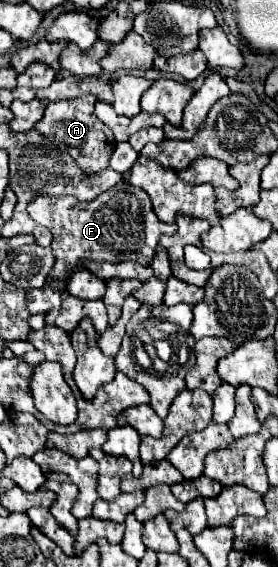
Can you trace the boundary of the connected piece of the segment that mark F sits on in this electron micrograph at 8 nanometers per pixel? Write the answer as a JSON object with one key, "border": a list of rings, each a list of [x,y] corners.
{"border":[[[120,182],[120,186],[112,186],[112,190],[106,190],[100,194],[100,198],[92,202],[78,202],[72,196],[36,196],[28,206],[26,212],[30,218],[42,226],[46,226],[54,240],[52,240],[52,252],[56,256],[54,268],[48,274],[48,280],[56,290],[64,290],[66,278],[74,272],[74,264],[78,260],[96,260],[96,262],[140,262],[150,264],[150,258],[154,258],[158,238],[168,232],[176,232],[176,224],[162,224],[158,216],[152,210],[150,196],[134,186],[128,186],[126,182]]]}

